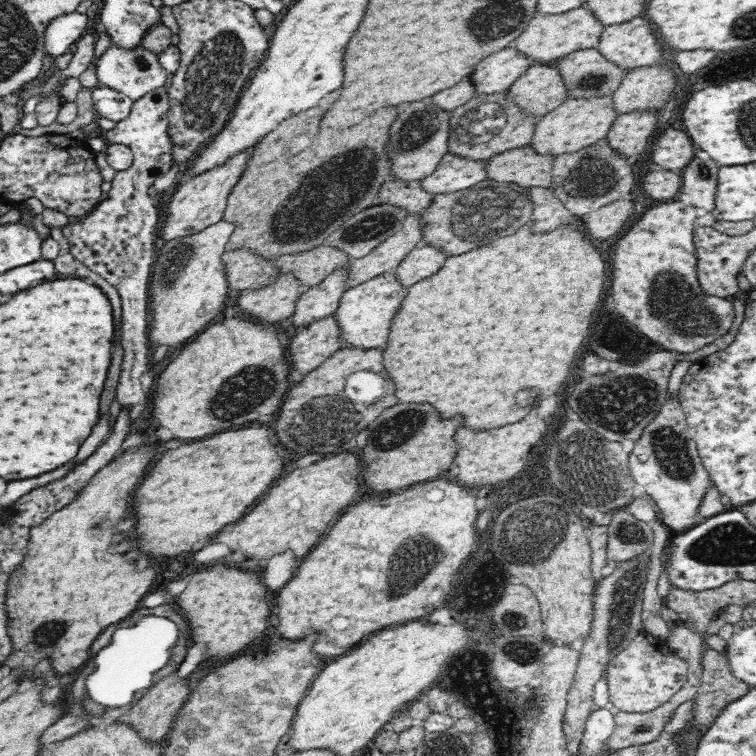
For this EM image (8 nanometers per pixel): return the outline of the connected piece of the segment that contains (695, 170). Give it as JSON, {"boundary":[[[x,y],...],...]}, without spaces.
{"boundary":[[[704,151],[686,168],[680,171],[683,188],[677,200],[700,213],[716,213],[716,196],[721,188],[721,167]]]}

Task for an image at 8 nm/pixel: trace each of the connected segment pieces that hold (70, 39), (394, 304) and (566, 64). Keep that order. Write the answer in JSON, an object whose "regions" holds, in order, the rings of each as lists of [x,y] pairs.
{"regions":[[[[77,11],[64,13],[51,20],[45,32],[45,51],[51,58],[60,58],[87,34],[87,14]]],[[[388,269],[372,277],[371,280],[349,288],[342,296],[340,308],[336,310],[340,325],[344,329],[342,337],[345,342],[358,345],[358,347],[376,347],[378,344],[386,344],[392,324],[404,306],[409,288],[403,284],[397,269]]],[[[598,47],[581,48],[558,61],[560,69],[568,81],[568,89],[570,89],[570,96],[572,97],[613,94],[615,90],[620,88],[620,84],[622,84],[622,80],[628,71],[622,65],[616,64],[616,61],[604,56]]]]}

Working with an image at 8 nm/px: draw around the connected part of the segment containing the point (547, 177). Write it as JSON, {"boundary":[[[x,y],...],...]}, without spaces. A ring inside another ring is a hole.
{"boundary":[[[532,143],[508,149],[490,160],[489,179],[498,183],[520,183],[527,187],[550,187],[554,181],[556,158],[555,154],[539,152]]]}

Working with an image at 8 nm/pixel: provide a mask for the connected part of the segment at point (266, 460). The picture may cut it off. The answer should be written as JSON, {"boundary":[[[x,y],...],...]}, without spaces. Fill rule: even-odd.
{"boundary":[[[268,424],[224,430],[168,450],[152,470],[152,476],[144,480],[140,496],[136,496],[142,508],[138,530],[146,530],[140,534],[148,542],[144,542],[144,548],[160,554],[190,550],[206,534],[244,518],[248,508],[272,488],[284,470],[286,460]]]}

